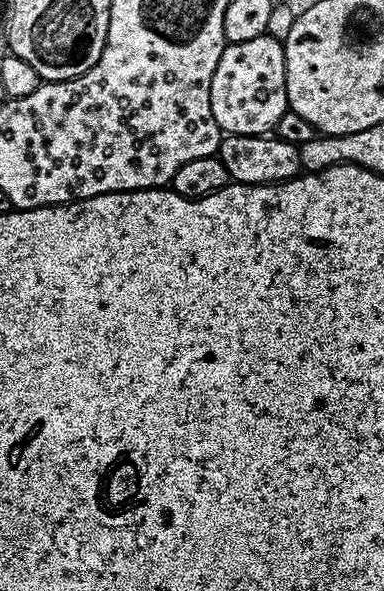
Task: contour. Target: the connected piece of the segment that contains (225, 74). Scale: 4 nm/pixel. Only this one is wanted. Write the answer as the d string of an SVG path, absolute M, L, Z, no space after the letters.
M263 35L256 39L248 39L248 43L227 44L226 50L220 55L220 63L216 63L216 75L212 75L212 87L210 88L210 98L212 99L212 115L216 123L221 127L223 134L239 133L240 135L252 135L260 137L277 130L280 119L288 110L286 104L286 51L283 42L277 37Z

